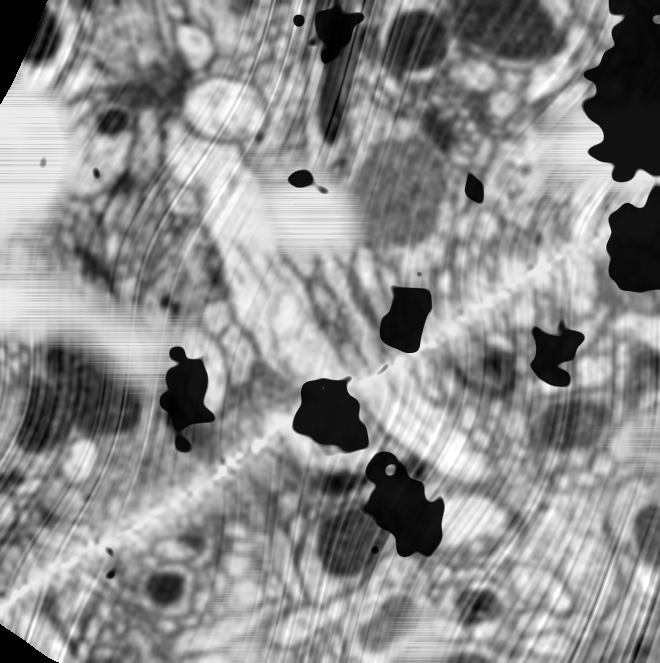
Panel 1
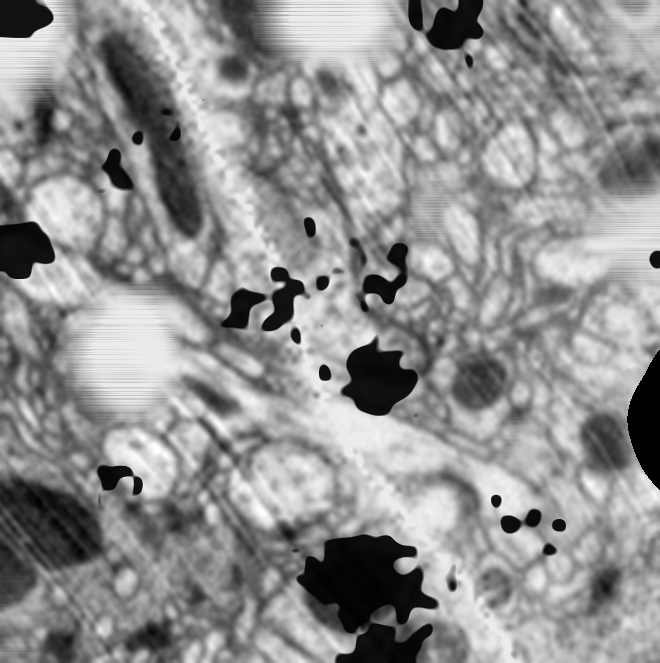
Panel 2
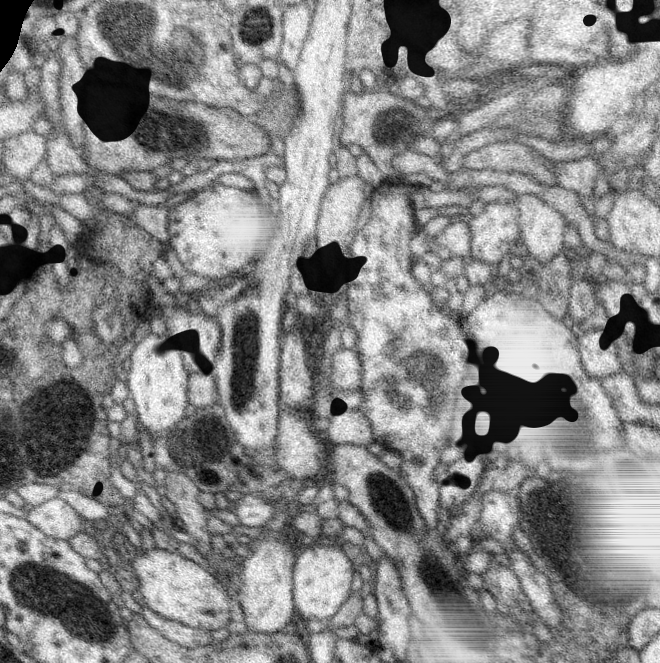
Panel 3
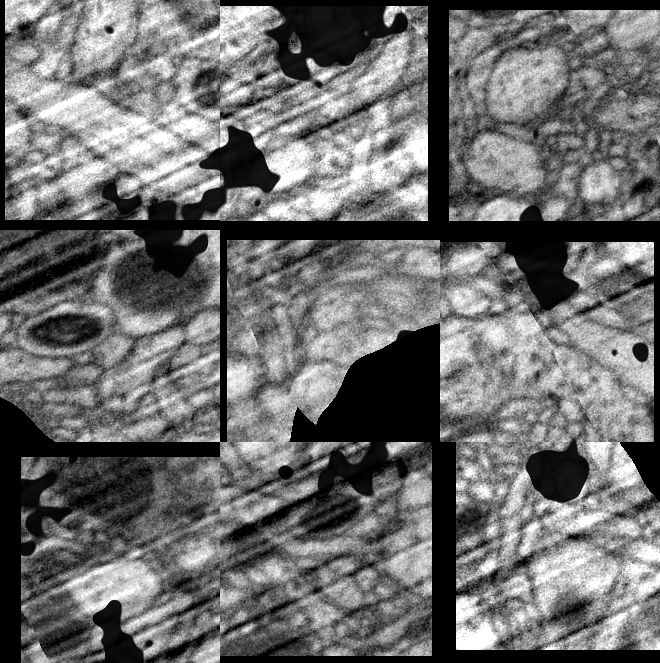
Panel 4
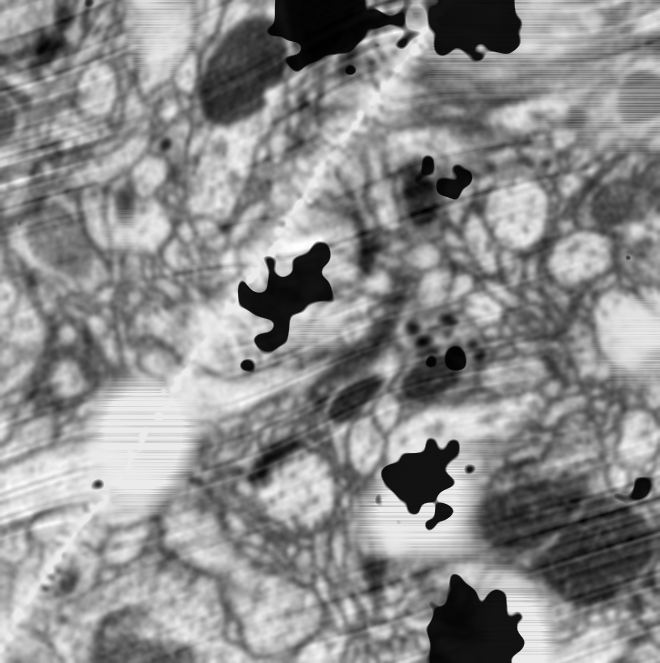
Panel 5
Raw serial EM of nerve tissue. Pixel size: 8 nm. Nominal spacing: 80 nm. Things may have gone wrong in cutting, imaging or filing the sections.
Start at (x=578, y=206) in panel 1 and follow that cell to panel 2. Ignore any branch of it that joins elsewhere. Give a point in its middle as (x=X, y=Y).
(x=446, y=135)

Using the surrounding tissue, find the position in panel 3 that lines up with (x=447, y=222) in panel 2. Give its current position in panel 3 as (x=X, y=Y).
(x=536, y=240)

